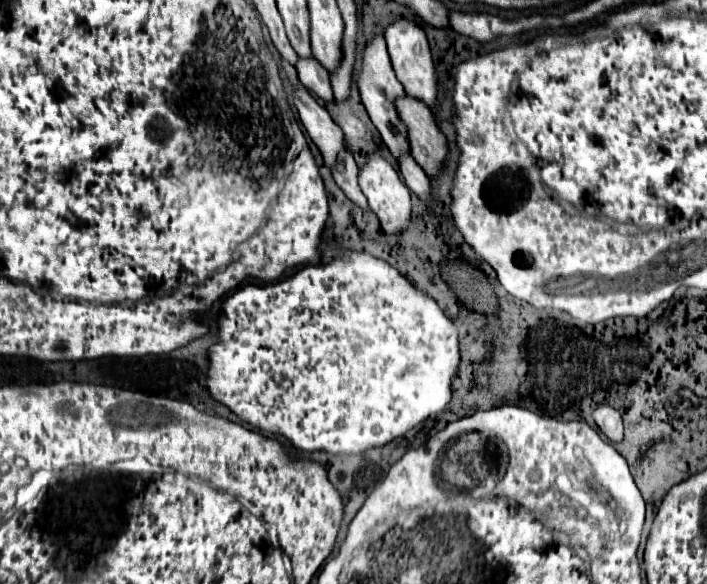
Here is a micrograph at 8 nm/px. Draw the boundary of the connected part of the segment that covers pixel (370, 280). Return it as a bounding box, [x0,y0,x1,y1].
[206,250,460,456]

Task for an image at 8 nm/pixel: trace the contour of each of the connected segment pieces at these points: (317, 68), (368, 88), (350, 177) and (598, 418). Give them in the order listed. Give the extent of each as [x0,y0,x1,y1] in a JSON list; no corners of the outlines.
[[296,56,334,102],[356,34,410,158],[332,150,368,208],[592,406,622,442]]

